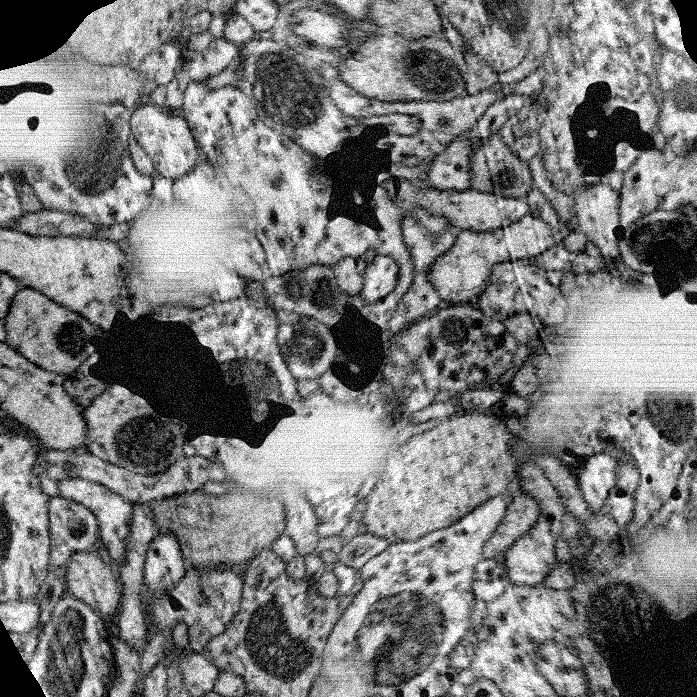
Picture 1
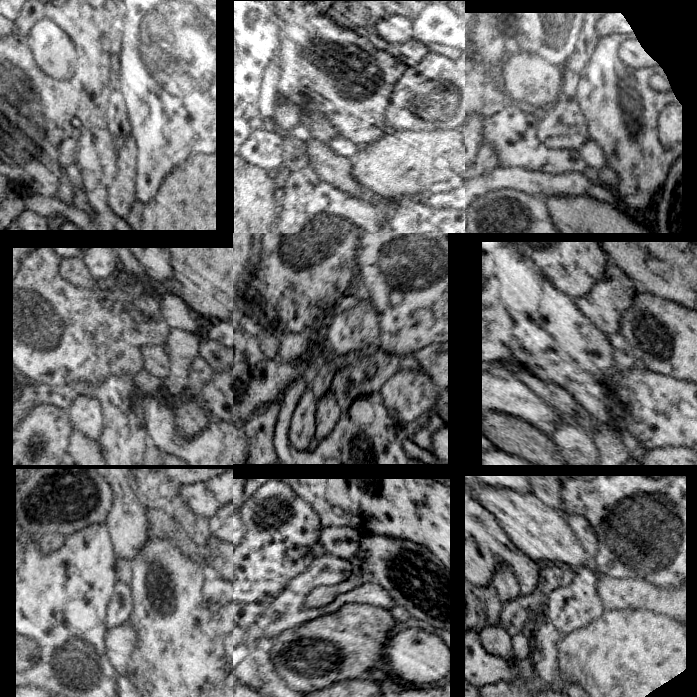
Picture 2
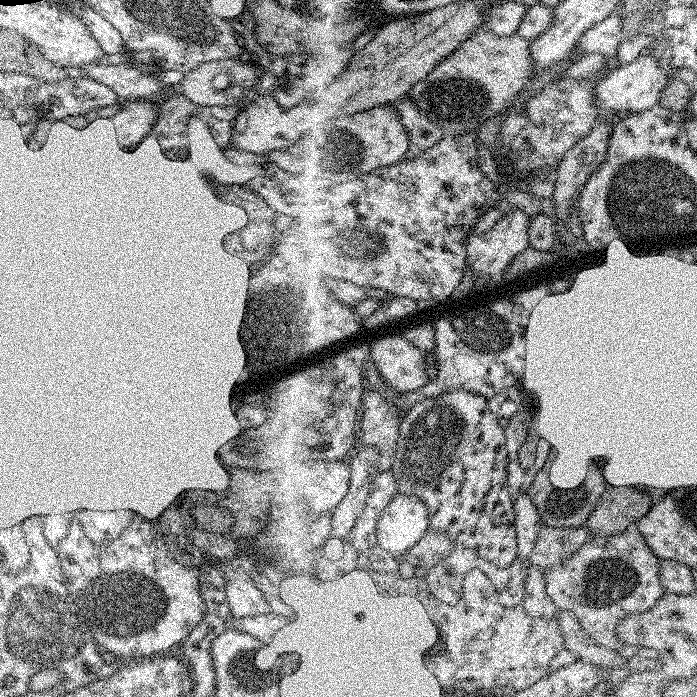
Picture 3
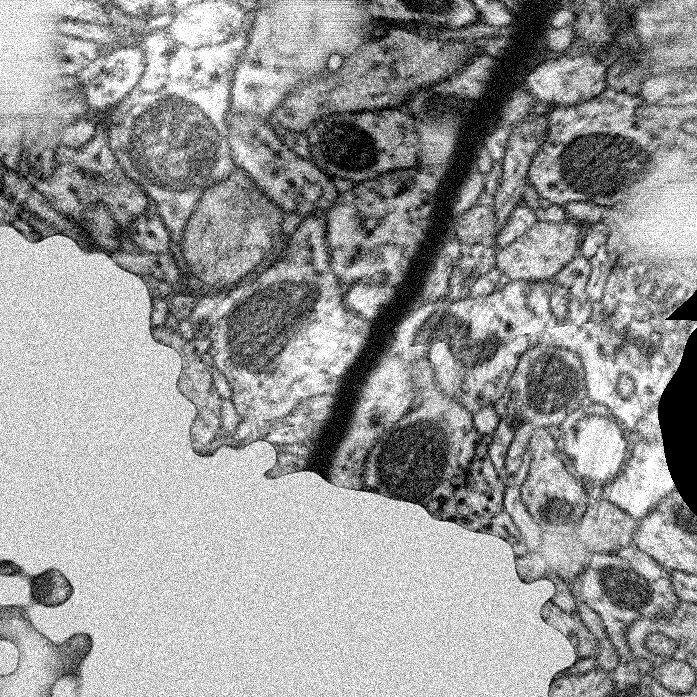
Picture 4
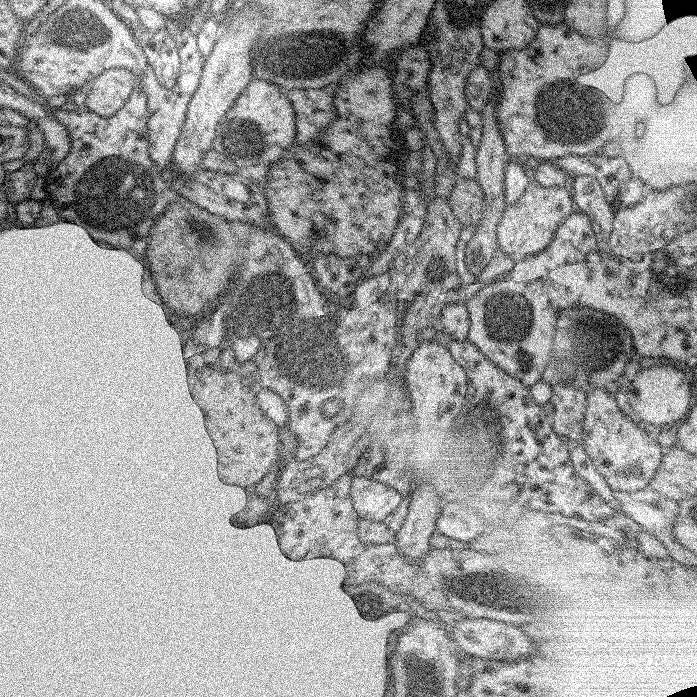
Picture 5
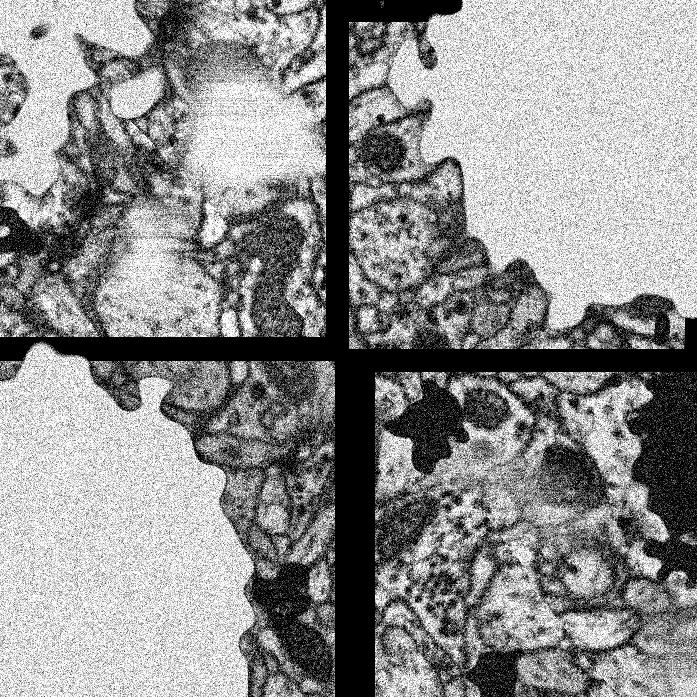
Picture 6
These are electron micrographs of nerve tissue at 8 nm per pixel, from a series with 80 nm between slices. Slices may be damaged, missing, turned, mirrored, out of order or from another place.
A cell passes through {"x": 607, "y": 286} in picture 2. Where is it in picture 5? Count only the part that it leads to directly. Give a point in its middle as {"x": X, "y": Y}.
{"x": 313, "y": 104}

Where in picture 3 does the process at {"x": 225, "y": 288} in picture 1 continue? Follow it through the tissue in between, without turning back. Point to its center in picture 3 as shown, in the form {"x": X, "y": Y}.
{"x": 486, "y": 255}

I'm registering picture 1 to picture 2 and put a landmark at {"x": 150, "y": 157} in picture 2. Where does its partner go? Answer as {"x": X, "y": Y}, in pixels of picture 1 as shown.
{"x": 467, "y": 542}

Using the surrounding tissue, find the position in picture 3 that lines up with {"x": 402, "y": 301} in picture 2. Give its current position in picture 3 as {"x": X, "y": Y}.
{"x": 401, "y": 273}

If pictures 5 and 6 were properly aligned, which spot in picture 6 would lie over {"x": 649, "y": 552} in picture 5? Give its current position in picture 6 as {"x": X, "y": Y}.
{"x": 449, "y": 695}

